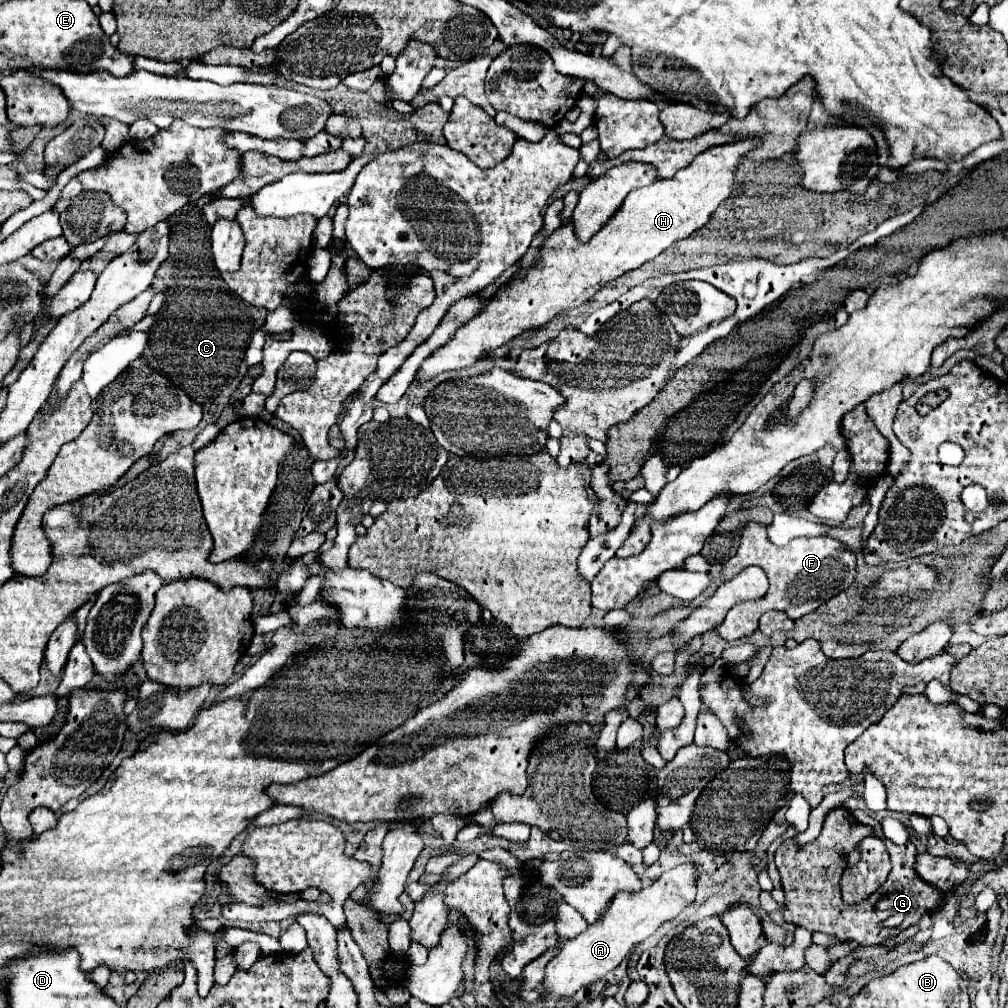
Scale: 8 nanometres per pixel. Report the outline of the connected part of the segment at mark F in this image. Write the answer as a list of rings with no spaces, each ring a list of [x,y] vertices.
[[[747,524],[741,536],[741,546],[733,558],[723,564],[723,580],[731,580],[747,566],[761,566],[769,578],[769,590],[759,600],[737,602],[725,616],[725,622],[717,632],[725,640],[737,640],[757,630],[759,618],[769,610],[781,610],[791,620],[797,620],[821,604],[829,602],[839,592],[847,590],[855,578],[855,554],[847,546],[829,536],[817,538],[793,538],[787,546],[775,546],[767,538],[767,528],[763,524]]]

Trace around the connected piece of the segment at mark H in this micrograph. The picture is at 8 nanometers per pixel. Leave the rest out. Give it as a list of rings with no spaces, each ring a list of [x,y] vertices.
[[[749,140],[709,148],[689,166],[681,168],[673,180],[657,180],[651,186],[633,190],[613,220],[609,220],[589,244],[575,240],[571,222],[559,226],[545,240],[537,264],[533,264],[531,270],[513,276],[477,316],[457,328],[441,348],[433,350],[419,366],[413,382],[429,382],[437,374],[473,366],[477,360],[491,356],[493,350],[525,330],[545,328],[557,314],[579,308],[605,284],[653,260],[673,242],[689,238],[709,222],[715,208],[733,192],[733,170],[747,152]]]

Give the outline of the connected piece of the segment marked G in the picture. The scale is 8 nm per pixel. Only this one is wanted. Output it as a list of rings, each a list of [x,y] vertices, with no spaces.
[[[835,808],[827,814],[825,818],[825,824],[823,824],[823,830],[819,834],[817,840],[805,844],[803,848],[797,848],[795,840],[789,838],[785,840],[779,850],[775,852],[775,864],[779,868],[779,874],[781,874],[781,884],[783,884],[783,890],[785,890],[785,906],[779,908],[779,904],[771,898],[769,892],[761,892],[761,908],[765,908],[767,912],[775,912],[775,910],[781,910],[785,920],[793,922],[795,926],[803,926],[807,928],[809,932],[825,932],[825,934],[835,934],[841,942],[847,942],[847,940],[853,940],[857,942],[859,946],[877,946],[877,944],[883,944],[885,940],[897,936],[901,930],[913,926],[919,922],[919,918],[927,912],[935,912],[941,902],[943,902],[943,892],[935,890],[933,886],[927,886],[919,876],[915,876],[915,846],[911,842],[903,844],[903,846],[897,846],[893,844],[891,840],[885,839],[884,844],[889,856],[891,856],[891,874],[887,878],[887,882],[877,890],[873,892],[867,900],[863,900],[861,904],[845,904],[843,898],[841,898],[841,874],[845,870],[845,862],[847,862],[847,854],[851,852],[851,848],[859,842],[859,838],[865,838],[865,836],[871,836],[871,828],[863,826],[863,824],[857,824],[853,820],[853,816],[845,810],[845,808]]]

